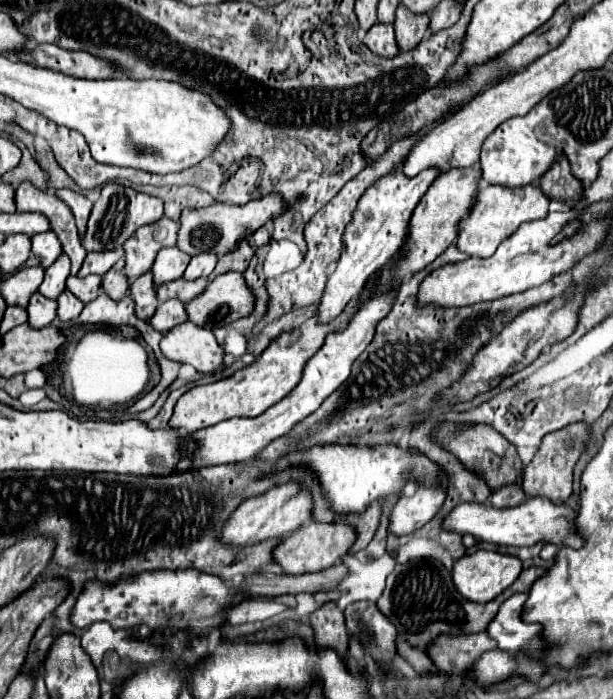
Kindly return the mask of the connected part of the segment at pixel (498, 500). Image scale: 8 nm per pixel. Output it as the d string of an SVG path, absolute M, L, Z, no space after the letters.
M511 483L511 485L503 485L503 487L499 487L499 489L493 489L491 495L489 495L491 505L501 507L501 509L503 509L503 507L515 507L515 505L519 505L523 499L525 499L525 493L523 493L521 485L517 485L517 483Z

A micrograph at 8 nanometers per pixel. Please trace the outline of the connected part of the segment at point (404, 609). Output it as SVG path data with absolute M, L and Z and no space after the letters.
M413 559L395 569L387 577L387 587L377 601L381 613L397 627L399 637L409 641L411 645L425 649L429 641L433 641L439 633L479 633L485 631L487 623L497 615L499 605L515 593L527 593L537 577L543 575L543 569L531 567L521 571L521 577L501 595L497 595L489 603L473 603L467 601L453 585L451 571L437 559Z

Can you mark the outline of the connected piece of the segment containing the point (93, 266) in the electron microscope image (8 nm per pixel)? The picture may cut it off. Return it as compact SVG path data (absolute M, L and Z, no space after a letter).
M113 249L113 251L101 251L101 253L87 253L79 277L87 277L91 273L103 275L107 273L119 259L123 257L123 249Z

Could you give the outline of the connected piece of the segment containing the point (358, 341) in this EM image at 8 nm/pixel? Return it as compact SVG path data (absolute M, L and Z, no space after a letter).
M391 293L375 295L371 299L365 299L361 309L349 321L347 329L327 335L323 347L307 361L299 385L287 397L283 397L279 403L269 407L259 417L253 417L253 419L227 419L227 421L221 421L221 423L213 425L213 427L201 429L193 435L187 435L187 437L199 437L199 457L203 457L203 461L207 461L207 465L249 461L263 447L267 447L271 441L275 441L277 437L287 435L299 421L303 421L307 415L311 415L315 409L319 409L319 405L349 377L353 361L371 343L371 337L375 333L375 325L389 313L389 309L391 309Z

